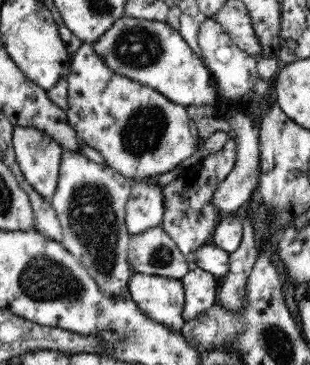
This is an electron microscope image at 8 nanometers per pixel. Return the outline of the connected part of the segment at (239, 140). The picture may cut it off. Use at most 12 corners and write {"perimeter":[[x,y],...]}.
{"perimeter":[[248,112],[228,124],[235,162],[211,205],[222,217],[251,198],[259,178],[257,126]]}

